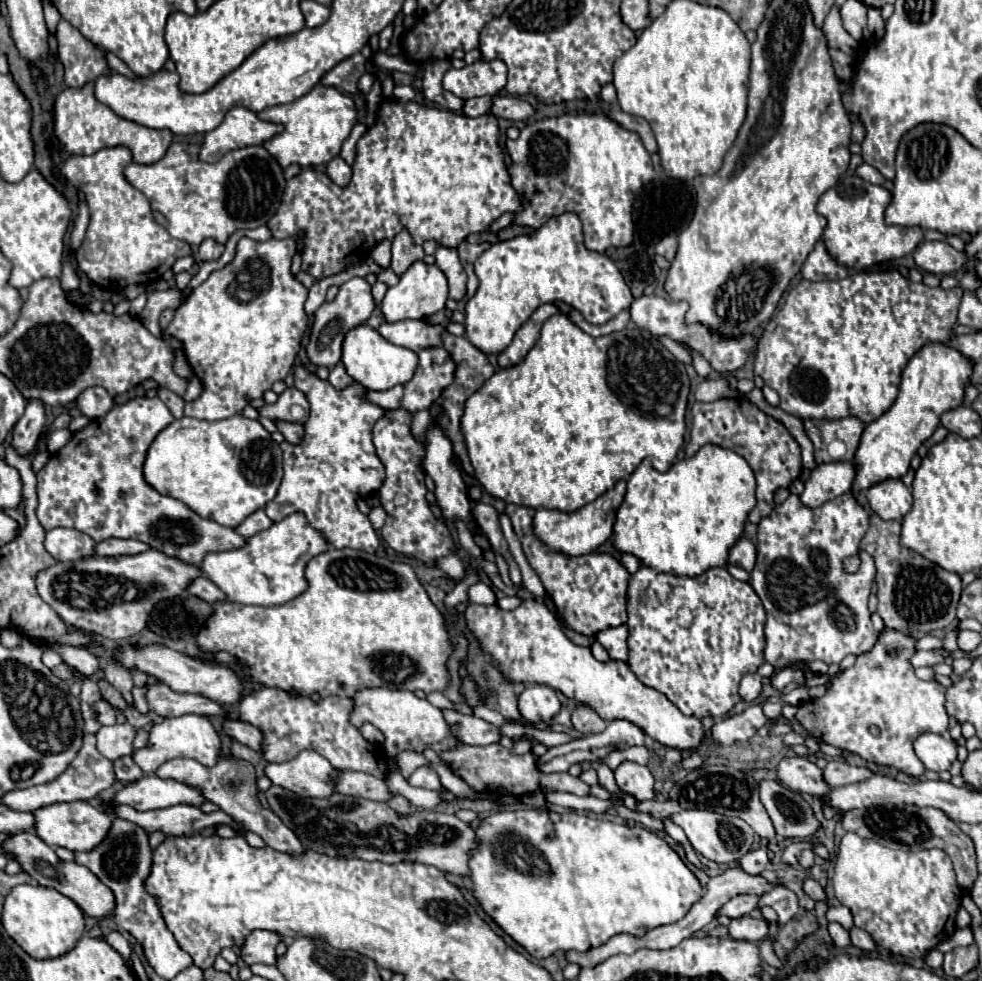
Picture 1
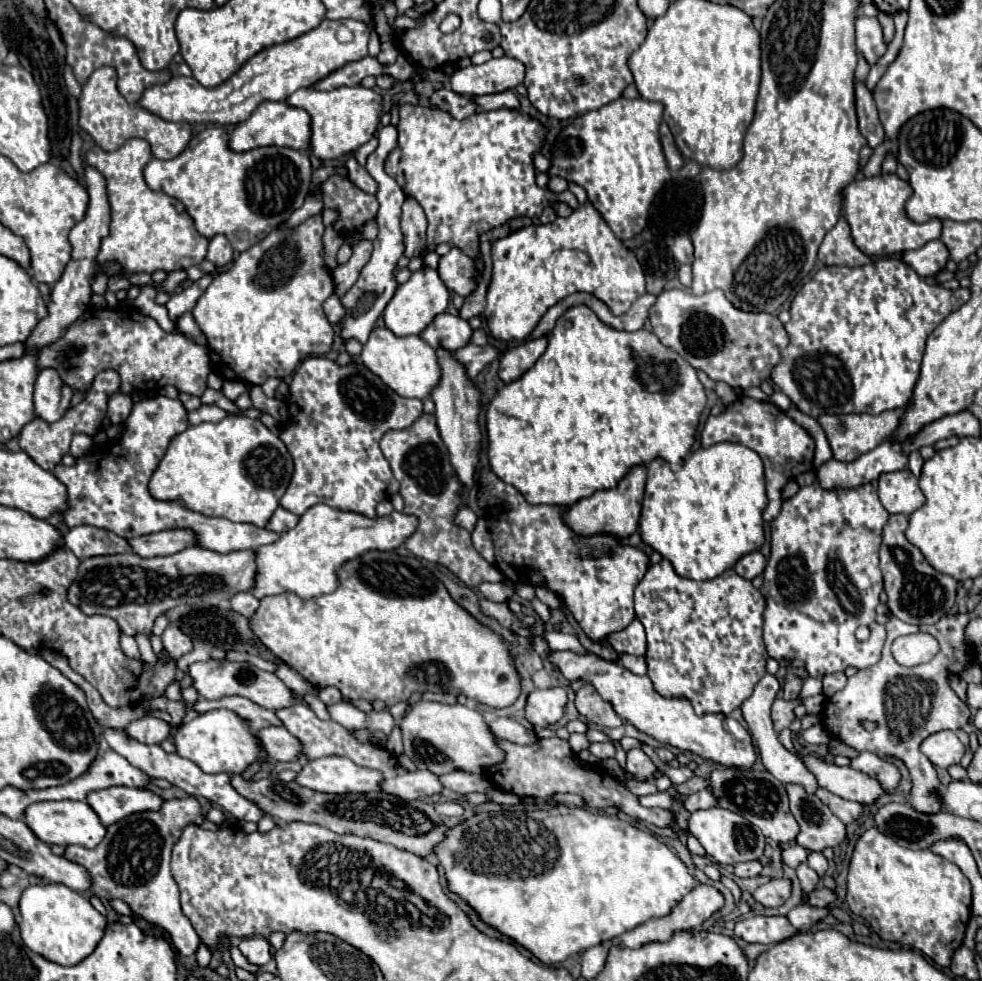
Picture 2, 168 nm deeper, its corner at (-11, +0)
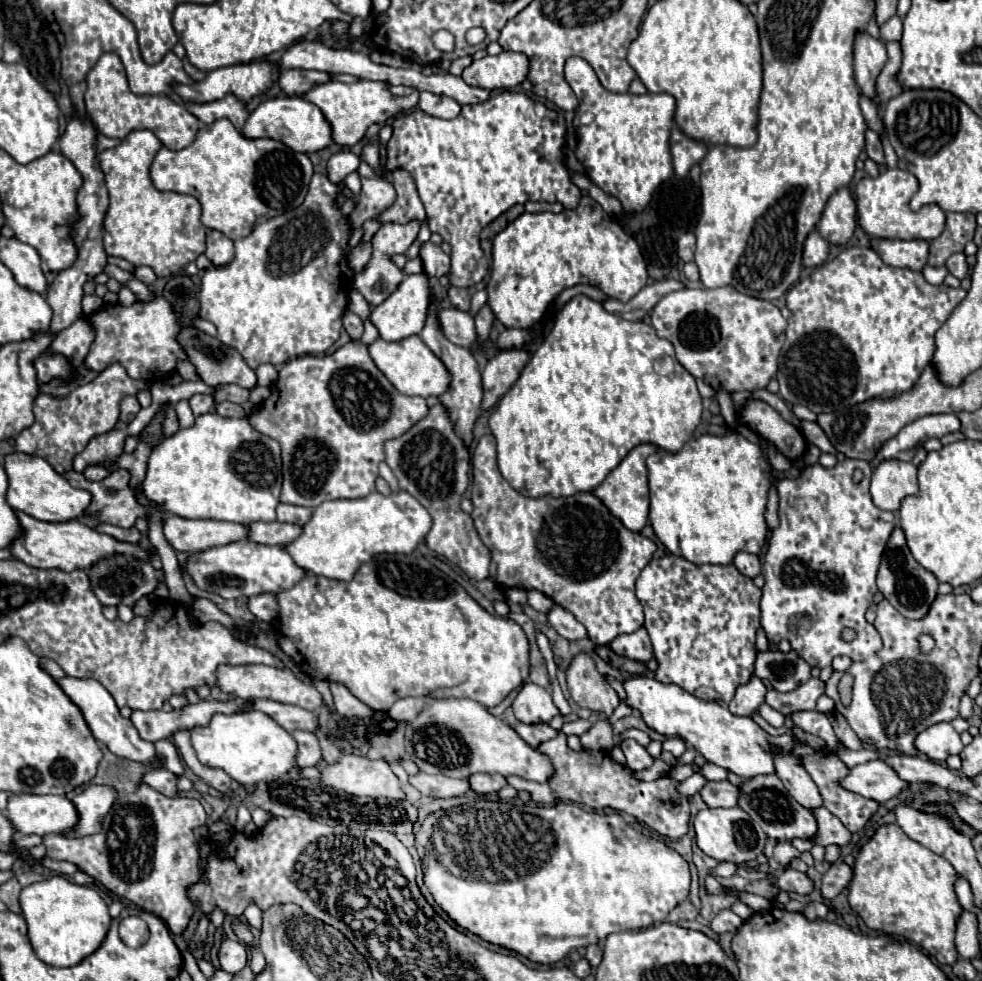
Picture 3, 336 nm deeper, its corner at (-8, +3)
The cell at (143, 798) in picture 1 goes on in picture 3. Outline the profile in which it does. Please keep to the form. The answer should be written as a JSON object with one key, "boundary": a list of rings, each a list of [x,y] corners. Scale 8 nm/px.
{"boundary":[[[89,784],[81,794],[73,798],[73,804],[79,812],[79,824],[69,836],[89,836],[101,830],[101,820],[115,804],[119,792],[115,788],[105,788]]]}

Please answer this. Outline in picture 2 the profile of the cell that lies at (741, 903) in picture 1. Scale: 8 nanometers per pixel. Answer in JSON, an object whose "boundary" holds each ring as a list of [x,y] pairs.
{"boundary":[[[770,879],[766,885],[756,889],[754,899],[764,907],[780,907],[790,897],[790,891],[792,891],[790,879]]]}

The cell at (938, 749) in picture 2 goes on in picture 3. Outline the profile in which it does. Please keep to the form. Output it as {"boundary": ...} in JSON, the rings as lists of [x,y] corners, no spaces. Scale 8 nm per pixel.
{"boundary":[[[939,722],[923,730],[915,738],[915,746],[921,754],[929,756],[935,762],[945,762],[951,754],[961,754],[961,738],[949,722]]]}

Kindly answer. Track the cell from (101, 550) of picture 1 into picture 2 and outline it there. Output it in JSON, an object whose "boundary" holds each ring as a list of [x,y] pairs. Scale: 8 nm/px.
{"boundary":[[[166,529],[152,535],[130,539],[132,551],[140,557],[156,557],[156,555],[174,555],[190,545],[196,545],[196,533],[192,529]]]}

